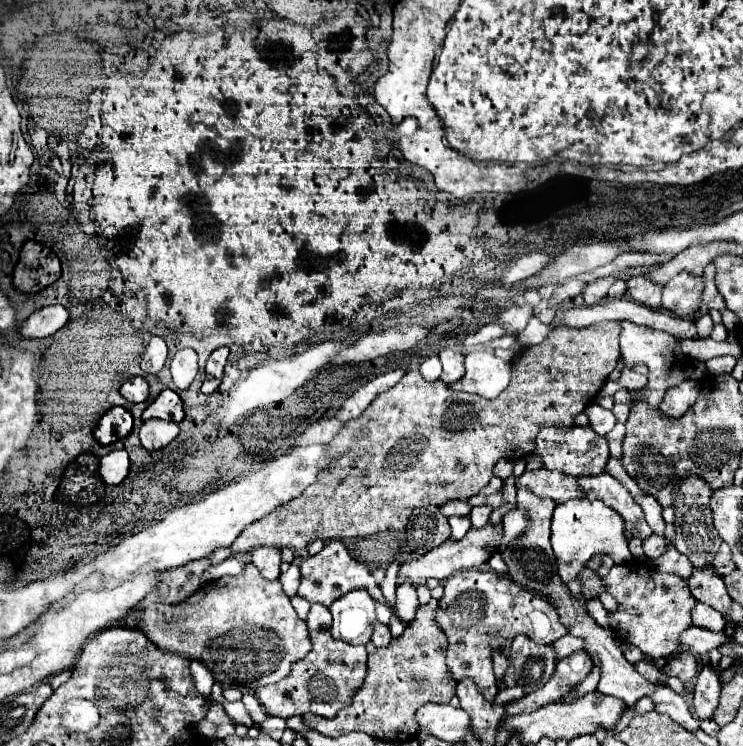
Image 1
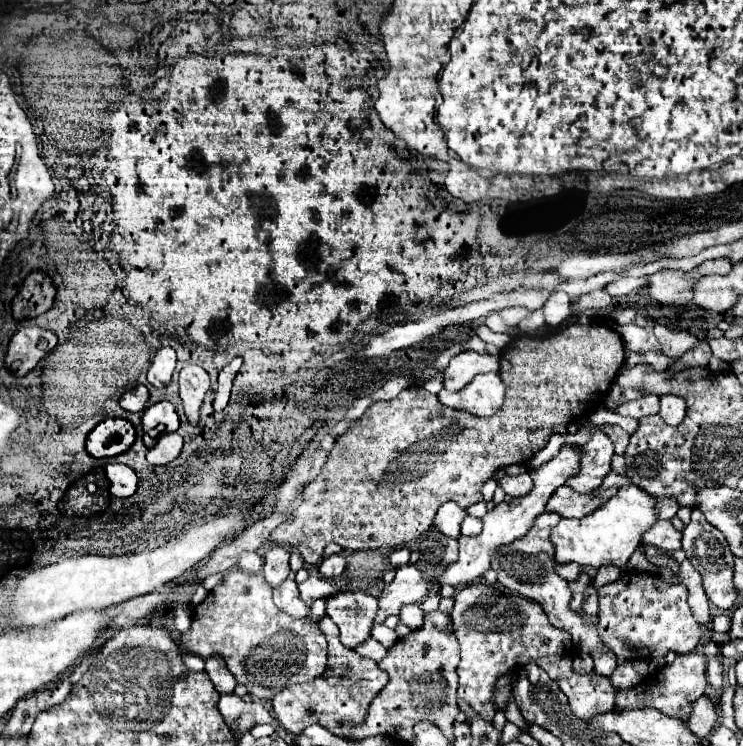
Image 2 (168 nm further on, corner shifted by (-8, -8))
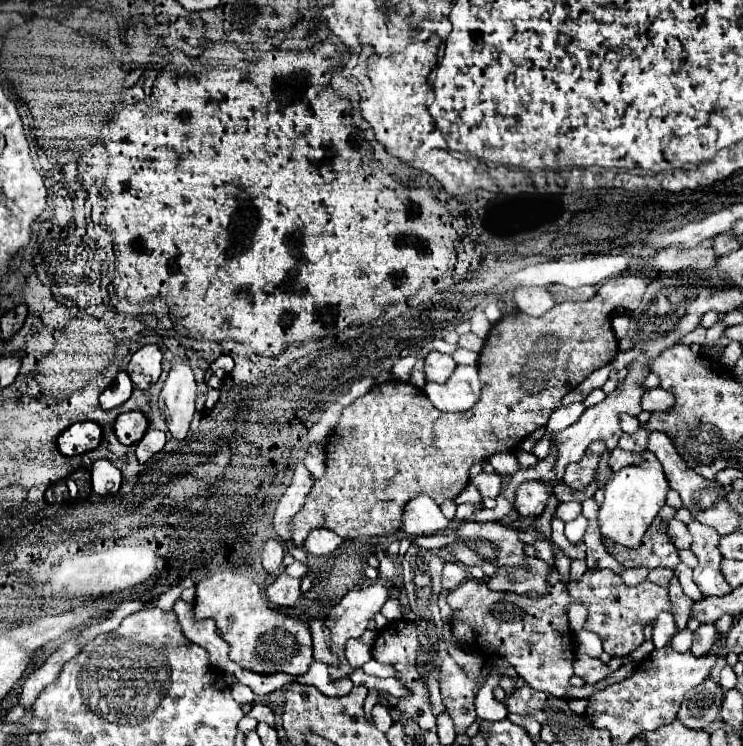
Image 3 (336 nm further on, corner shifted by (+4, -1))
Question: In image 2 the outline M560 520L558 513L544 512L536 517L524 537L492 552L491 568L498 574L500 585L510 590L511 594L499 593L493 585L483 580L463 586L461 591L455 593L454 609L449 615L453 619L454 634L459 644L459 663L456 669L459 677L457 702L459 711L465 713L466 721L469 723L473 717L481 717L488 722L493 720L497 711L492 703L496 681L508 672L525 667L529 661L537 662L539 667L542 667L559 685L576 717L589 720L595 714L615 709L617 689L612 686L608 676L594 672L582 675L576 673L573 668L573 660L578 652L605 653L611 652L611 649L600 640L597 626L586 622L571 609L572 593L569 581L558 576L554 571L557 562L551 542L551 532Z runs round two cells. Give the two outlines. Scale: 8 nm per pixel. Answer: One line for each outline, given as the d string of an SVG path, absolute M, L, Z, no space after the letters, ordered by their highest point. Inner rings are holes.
M544 512L536 517L524 537L492 552L491 568L498 574L498 582L502 587L527 600L536 601L554 627L569 633L571 642L576 646L578 652L588 654L611 652L611 649L600 640L597 626L586 622L583 617L571 609L572 593L569 581L558 576L554 571L557 562L551 542L551 532L560 520L560 515L552 512Z
M483 580L463 586L455 593L454 600L454 609L449 615L459 644L457 702L467 722L470 723L473 717L491 722L497 711L492 703L496 681L508 672L525 667L529 661L537 662L559 685L576 717L589 720L595 714L615 709L617 689L610 683L610 678L594 672L576 673L573 660L578 650L571 642L571 636L554 627L536 601L513 593L499 593Z

